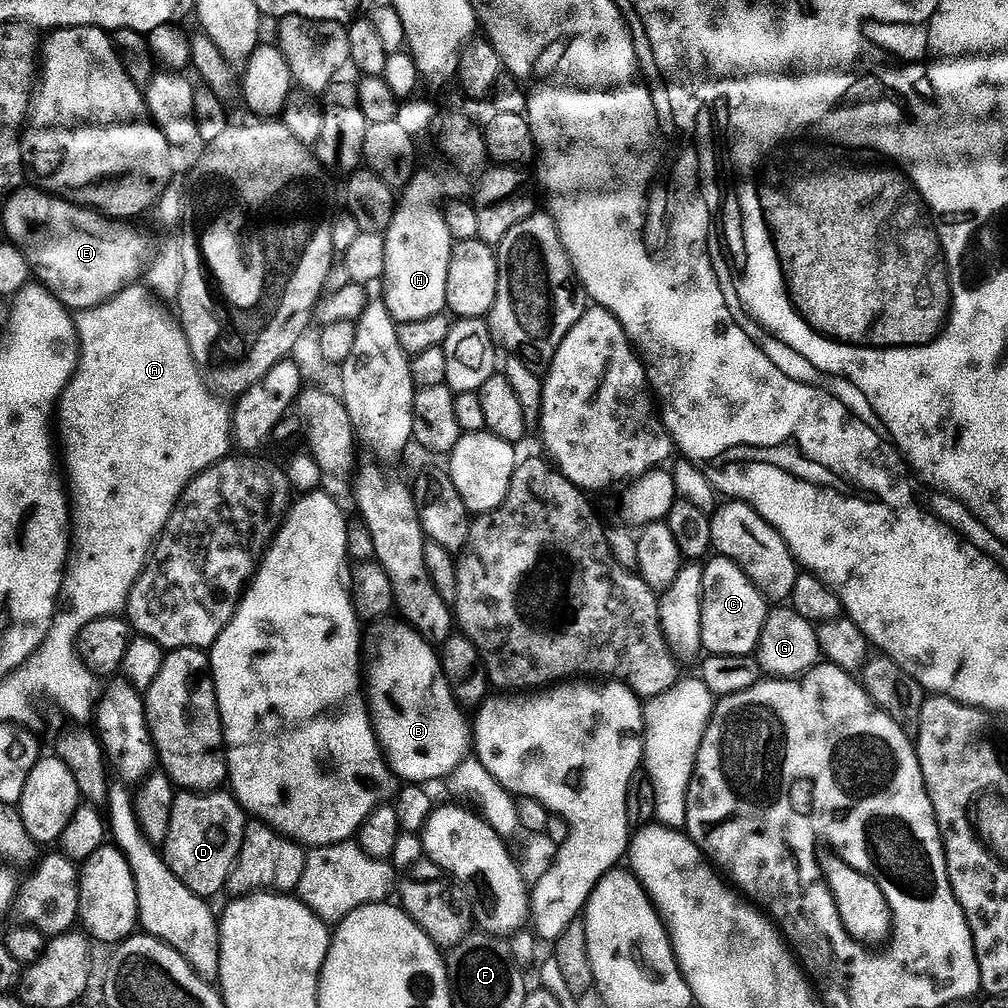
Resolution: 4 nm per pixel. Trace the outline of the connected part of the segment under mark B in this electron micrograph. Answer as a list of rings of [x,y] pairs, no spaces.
[[[407,626],[392,628],[380,640],[376,648],[376,657],[372,660],[372,669],[366,672],[366,700],[370,705],[372,727],[380,741],[380,751],[385,761],[397,777],[404,782],[443,781],[464,760],[467,760],[474,748],[474,732],[470,720],[464,717],[461,707],[452,691],[448,689],[442,671],[442,660],[437,649],[427,644],[414,629]]]

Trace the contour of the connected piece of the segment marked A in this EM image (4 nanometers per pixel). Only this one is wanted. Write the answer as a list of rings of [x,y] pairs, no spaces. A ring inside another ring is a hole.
[[[140,287],[124,288],[114,299],[107,300],[105,304],[99,304],[96,308],[77,311],[74,316],[76,334],[80,338],[80,363],[76,365],[76,373],[58,401],[58,416],[64,419],[64,426],[68,430],[68,464],[72,467],[72,480],[76,486],[76,498],[80,502],[80,520],[84,523],[84,529],[80,532],[80,553],[77,556],[75,553],[74,559],[67,565],[64,578],[68,584],[68,604],[72,604],[72,612],[68,612],[68,616],[58,616],[60,624],[55,624],[56,632],[72,632],[76,624],[92,623],[100,617],[119,617],[127,609],[133,586],[145,575],[144,563],[148,560],[148,551],[151,550],[152,543],[159,538],[160,531],[164,527],[165,529],[169,527],[186,486],[200,473],[225,459],[229,455],[228,447],[231,449],[234,444],[233,413],[229,407],[227,410],[223,405],[225,403],[214,395],[206,383],[201,366],[191,354],[181,325],[166,318],[163,310],[156,306],[157,301],[149,289]]]

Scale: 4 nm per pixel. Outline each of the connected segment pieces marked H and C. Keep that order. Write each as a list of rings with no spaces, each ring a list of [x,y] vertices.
[[[417,171],[407,188],[403,189],[384,241],[386,270],[382,299],[396,323],[422,322],[422,318],[441,315],[448,302],[446,278],[454,241],[442,204],[440,208],[440,184],[430,173]]]
[[[717,555],[715,559],[709,559],[703,567],[703,651],[714,656],[751,656],[760,645],[770,611],[769,601],[765,600],[764,595],[754,586],[754,582],[750,582],[750,578],[742,574],[738,565],[721,555]]]

